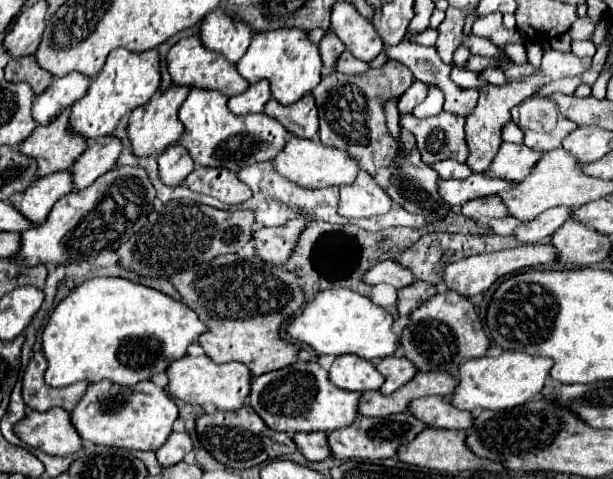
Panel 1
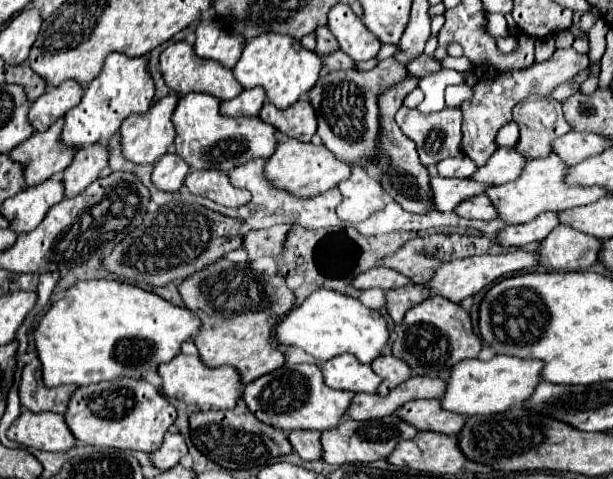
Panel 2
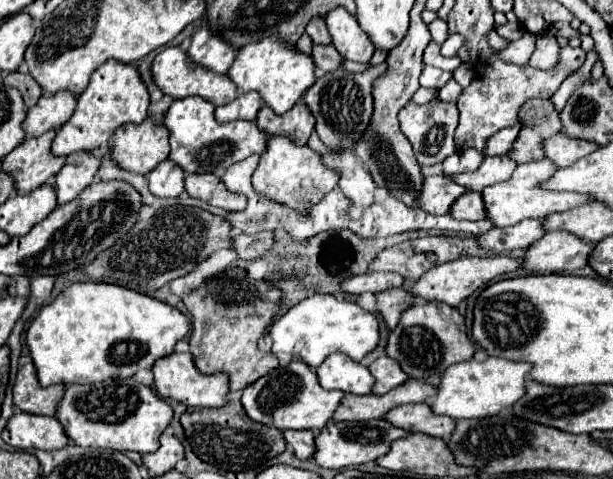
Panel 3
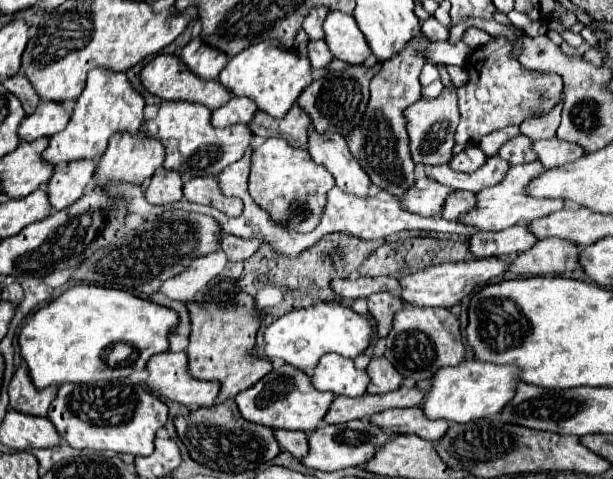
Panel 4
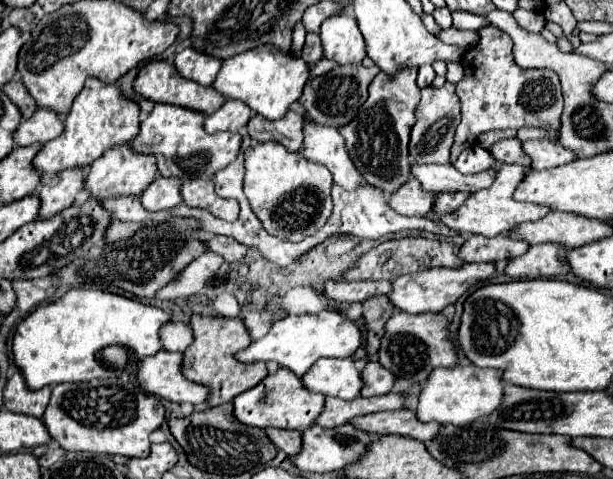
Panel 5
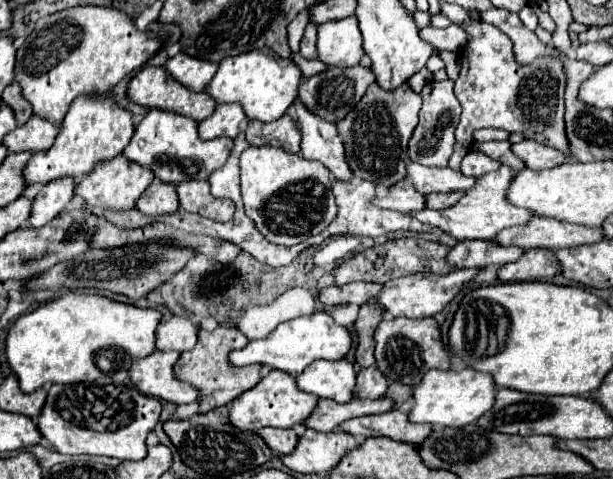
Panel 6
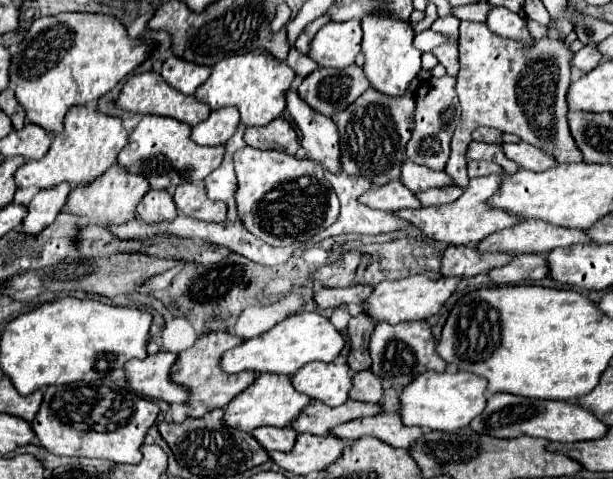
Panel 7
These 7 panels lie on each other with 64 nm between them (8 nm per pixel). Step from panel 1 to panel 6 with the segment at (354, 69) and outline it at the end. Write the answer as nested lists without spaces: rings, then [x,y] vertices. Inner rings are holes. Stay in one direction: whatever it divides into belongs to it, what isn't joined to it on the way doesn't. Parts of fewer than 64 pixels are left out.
[[[306,26],[306,32],[304,32],[304,38],[302,38],[302,44],[300,44],[300,54],[304,58],[316,58],[316,26]]]

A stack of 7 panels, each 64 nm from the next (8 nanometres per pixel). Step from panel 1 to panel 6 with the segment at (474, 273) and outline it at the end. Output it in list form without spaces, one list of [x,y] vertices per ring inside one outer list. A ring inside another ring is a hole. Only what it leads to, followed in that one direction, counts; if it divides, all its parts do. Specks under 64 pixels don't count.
[[[452,270],[448,274],[428,274],[418,272],[404,278],[396,278],[384,284],[384,290],[378,294],[378,302],[384,306],[388,316],[406,316],[406,318],[424,318],[424,316],[436,316],[444,310],[446,304],[450,304],[456,294],[464,288],[464,284],[472,282],[482,270]]]

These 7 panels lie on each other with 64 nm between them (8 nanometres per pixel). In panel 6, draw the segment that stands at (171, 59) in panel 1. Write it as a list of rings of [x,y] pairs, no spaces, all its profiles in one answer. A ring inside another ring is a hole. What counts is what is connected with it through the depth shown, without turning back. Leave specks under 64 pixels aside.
[[[144,66],[142,70],[138,70],[136,76],[128,84],[128,96],[130,96],[130,100],[144,104],[148,108],[172,110],[172,112],[190,116],[198,122],[212,116],[212,112],[216,110],[216,102],[212,102],[212,98],[208,98],[208,94],[194,92],[194,90],[188,90],[186,86],[180,86],[180,82],[174,82],[174,78],[164,70],[164,66]]]

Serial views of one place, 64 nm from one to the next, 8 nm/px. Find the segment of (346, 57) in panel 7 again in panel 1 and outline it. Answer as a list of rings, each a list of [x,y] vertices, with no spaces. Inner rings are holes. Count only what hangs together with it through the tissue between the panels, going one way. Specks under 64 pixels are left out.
[[[338,2],[332,8],[332,32],[346,44],[346,50],[364,62],[374,60],[384,50],[382,38],[372,30],[372,22],[348,2]]]

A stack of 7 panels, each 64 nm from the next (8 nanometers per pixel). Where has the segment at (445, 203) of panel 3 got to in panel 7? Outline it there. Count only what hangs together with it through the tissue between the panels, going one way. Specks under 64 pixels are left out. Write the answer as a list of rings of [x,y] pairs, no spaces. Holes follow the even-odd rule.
[[[394,180],[386,186],[372,188],[360,198],[362,204],[376,210],[402,210],[402,208],[420,208],[420,200],[412,190],[408,190],[400,180]]]

